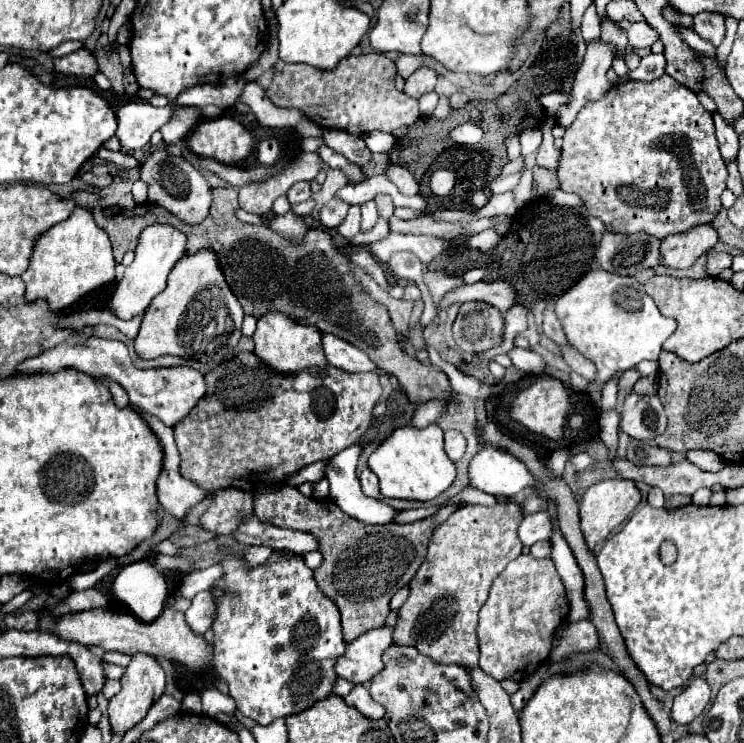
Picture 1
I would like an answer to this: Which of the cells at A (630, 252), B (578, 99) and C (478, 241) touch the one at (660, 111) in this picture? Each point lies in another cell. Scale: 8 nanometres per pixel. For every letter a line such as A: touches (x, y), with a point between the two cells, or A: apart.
A: touches (635, 233)
B: touches (584, 105)
C: apart

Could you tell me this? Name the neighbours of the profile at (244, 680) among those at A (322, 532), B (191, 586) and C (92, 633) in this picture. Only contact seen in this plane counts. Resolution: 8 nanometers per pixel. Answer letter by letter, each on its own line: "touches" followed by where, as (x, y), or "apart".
A: touches (335, 605)
B: touches (220, 577)
C: touches (212, 657)

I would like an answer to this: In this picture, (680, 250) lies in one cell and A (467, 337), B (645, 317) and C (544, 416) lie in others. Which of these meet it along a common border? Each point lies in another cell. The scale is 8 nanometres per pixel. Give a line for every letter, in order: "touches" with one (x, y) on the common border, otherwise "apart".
A: apart
B: apart
C: apart

